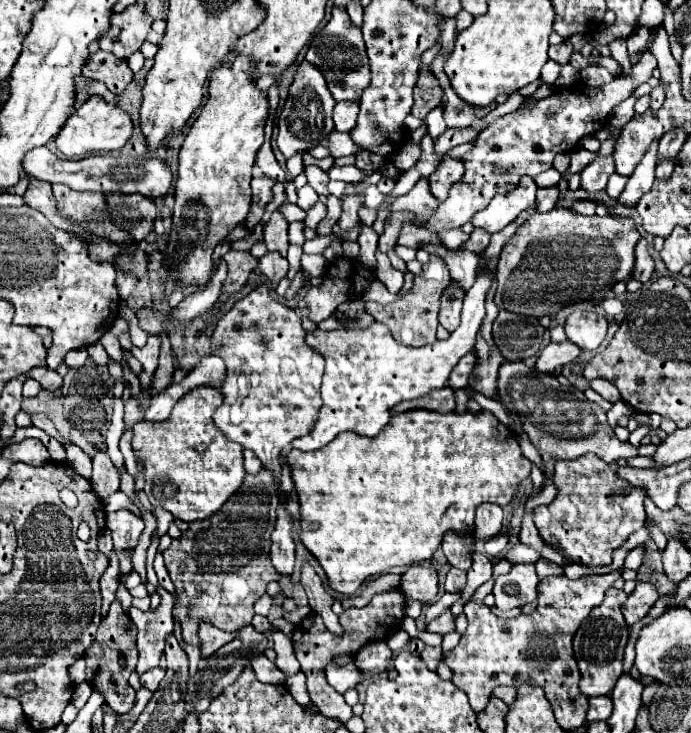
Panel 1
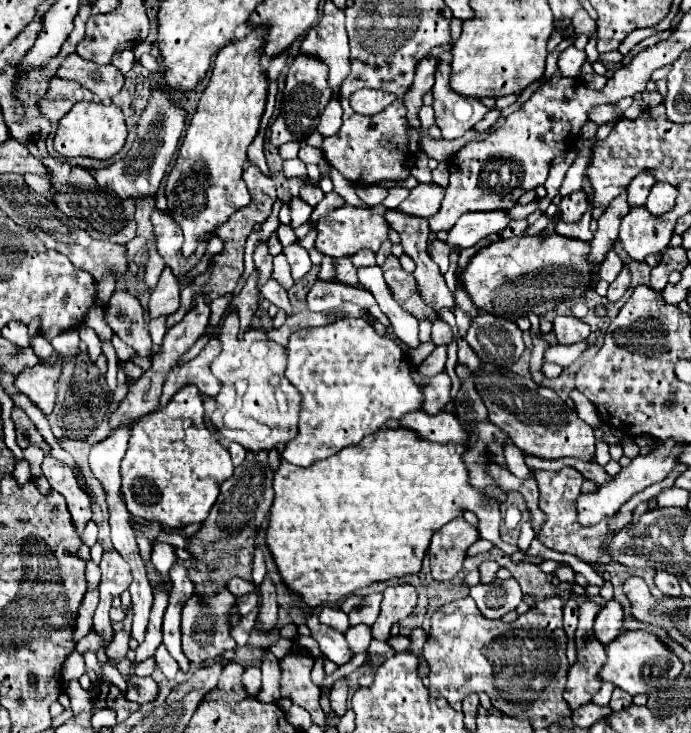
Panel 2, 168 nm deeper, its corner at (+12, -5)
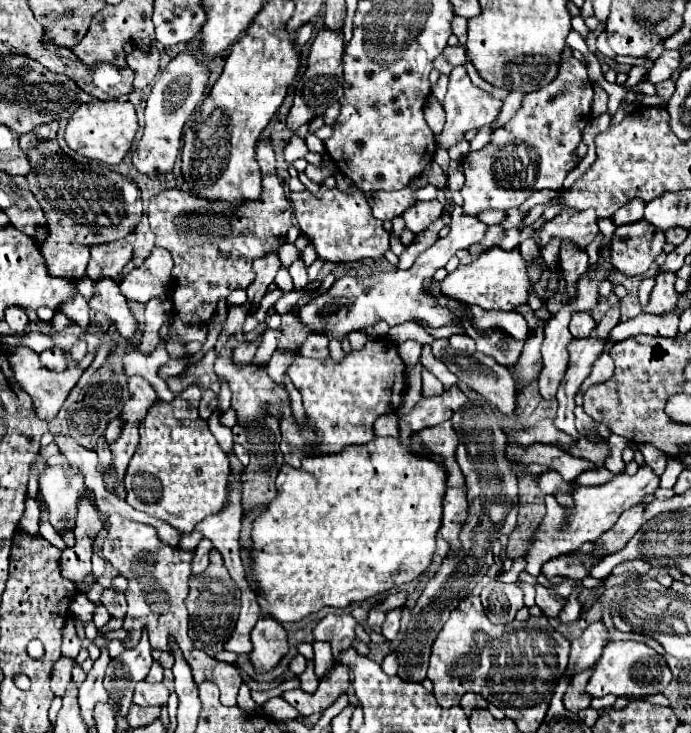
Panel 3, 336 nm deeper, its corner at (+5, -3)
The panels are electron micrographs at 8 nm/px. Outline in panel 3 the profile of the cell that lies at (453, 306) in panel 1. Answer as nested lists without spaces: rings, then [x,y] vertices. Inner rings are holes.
[[[453,334],[453,336],[449,336],[449,342],[455,350],[463,350],[463,352],[469,352],[469,354],[475,352],[475,342],[467,334]]]

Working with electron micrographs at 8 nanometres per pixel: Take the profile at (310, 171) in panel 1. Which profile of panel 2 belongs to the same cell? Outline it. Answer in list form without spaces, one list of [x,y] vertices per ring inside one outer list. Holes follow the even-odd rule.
[[[294,158],[294,160],[284,160],[284,174],[290,178],[290,176],[306,176],[306,166],[300,158]]]

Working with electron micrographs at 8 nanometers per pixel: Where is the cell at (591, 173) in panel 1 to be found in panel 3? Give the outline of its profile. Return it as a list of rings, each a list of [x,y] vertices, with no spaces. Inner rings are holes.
[[[563,210],[557,218],[545,222],[541,230],[535,232],[533,240],[539,246],[545,246],[553,236],[561,240],[573,240],[581,248],[587,248],[595,234],[599,232],[597,228],[597,214],[595,210]]]

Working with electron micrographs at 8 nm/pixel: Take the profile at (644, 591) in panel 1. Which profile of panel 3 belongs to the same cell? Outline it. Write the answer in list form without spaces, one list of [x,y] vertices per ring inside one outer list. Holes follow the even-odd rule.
[[[603,622],[589,624],[583,634],[571,642],[571,654],[569,654],[569,672],[581,672],[589,666],[595,666],[599,660],[599,654],[603,652],[603,646],[609,642],[609,632]]]

